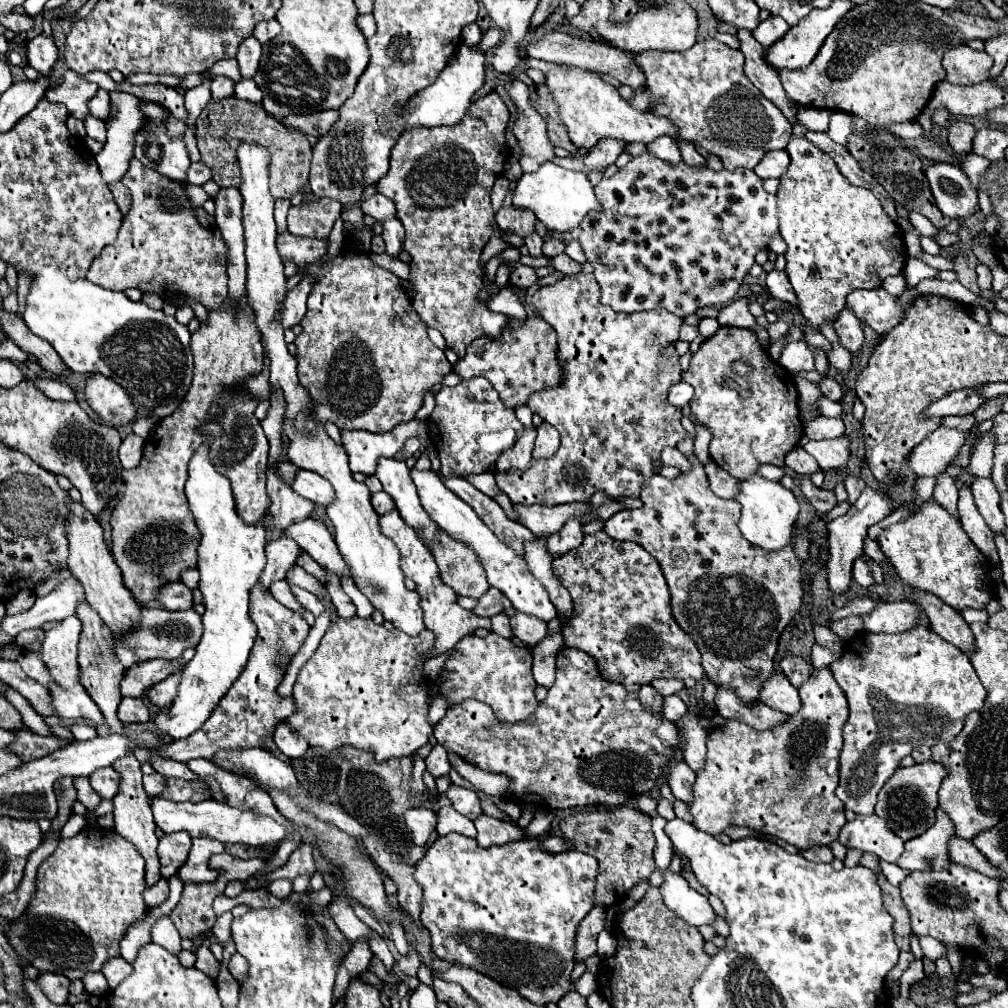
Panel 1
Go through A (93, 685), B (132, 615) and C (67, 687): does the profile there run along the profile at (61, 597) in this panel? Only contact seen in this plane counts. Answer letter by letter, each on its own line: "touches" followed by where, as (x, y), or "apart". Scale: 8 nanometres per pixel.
A: touches (76, 605)
B: touches (80, 586)
C: touches (66, 617)

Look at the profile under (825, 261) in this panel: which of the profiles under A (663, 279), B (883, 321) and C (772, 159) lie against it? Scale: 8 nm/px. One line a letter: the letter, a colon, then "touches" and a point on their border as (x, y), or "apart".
A: touches (777, 211)
B: touches (858, 289)
C: touches (788, 165)

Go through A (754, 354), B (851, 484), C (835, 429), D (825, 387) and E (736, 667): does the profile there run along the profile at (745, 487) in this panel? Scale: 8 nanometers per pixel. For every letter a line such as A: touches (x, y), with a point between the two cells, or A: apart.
A: touches (747, 477)
B: apart
C: apart
D: apart
E: touches (754, 543)

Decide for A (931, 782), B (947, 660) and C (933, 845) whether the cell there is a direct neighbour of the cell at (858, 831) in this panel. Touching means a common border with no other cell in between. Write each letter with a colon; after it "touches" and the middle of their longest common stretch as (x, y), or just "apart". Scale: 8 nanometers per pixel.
A: touches (889, 828)
B: touches (864, 814)
C: touches (902, 853)

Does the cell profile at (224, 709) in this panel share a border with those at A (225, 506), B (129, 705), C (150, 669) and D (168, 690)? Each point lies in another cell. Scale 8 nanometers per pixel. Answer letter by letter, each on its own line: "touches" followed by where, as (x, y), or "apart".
A: touches (239, 674)
B: apart
C: apart
D: apart

